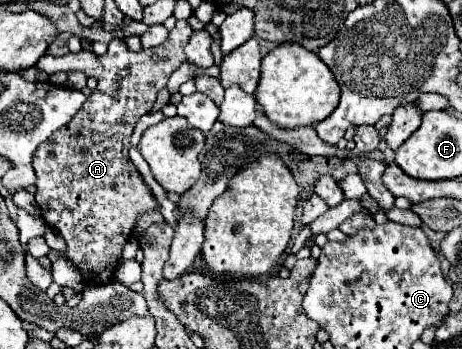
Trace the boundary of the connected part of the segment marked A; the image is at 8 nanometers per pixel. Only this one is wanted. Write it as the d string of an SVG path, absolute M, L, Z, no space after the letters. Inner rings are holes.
M178 21L176 27L170 31L168 39L162 45L150 47L150 49L140 49L138 53L128 49L126 37L114 37L108 43L106 55L96 55L92 51L68 53L64 57L44 55L36 63L36 69L40 69L48 75L54 75L56 69L76 69L76 71L82 71L86 75L94 75L96 81L98 81L92 95L84 101L82 111L78 111L66 127L58 129L50 137L50 141L42 143L38 147L38 151L34 153L34 159L32 159L32 165L34 165L34 171L36 171L36 189L38 189L34 197L36 197L36 203L40 207L40 215L66 241L66 251L50 249L48 257L50 257L50 261L68 259L74 267L78 267L86 285L88 285L88 281L92 285L112 283L114 271L116 271L116 267L122 259L122 249L124 249L126 241L132 237L136 223L138 223L138 217L142 213L160 209L158 199L152 195L144 177L138 173L138 169L134 167L134 163L128 157L130 135L134 131L136 121L142 115L150 113L152 105L156 103L158 91L168 83L170 75L182 65L182 61L186 61L184 45L188 43L190 33L192 33L192 29L190 29L188 21Z

